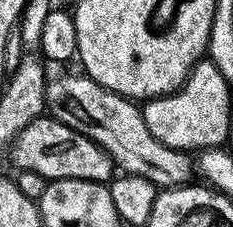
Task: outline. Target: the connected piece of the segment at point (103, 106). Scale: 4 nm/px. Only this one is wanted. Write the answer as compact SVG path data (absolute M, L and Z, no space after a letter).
M78 74L50 79L45 86L45 107L48 115L94 140L124 175L147 178L147 182L159 190L184 188L194 183L195 166L190 155L163 146L163 142L147 130L141 108L134 101L99 86L90 76Z

